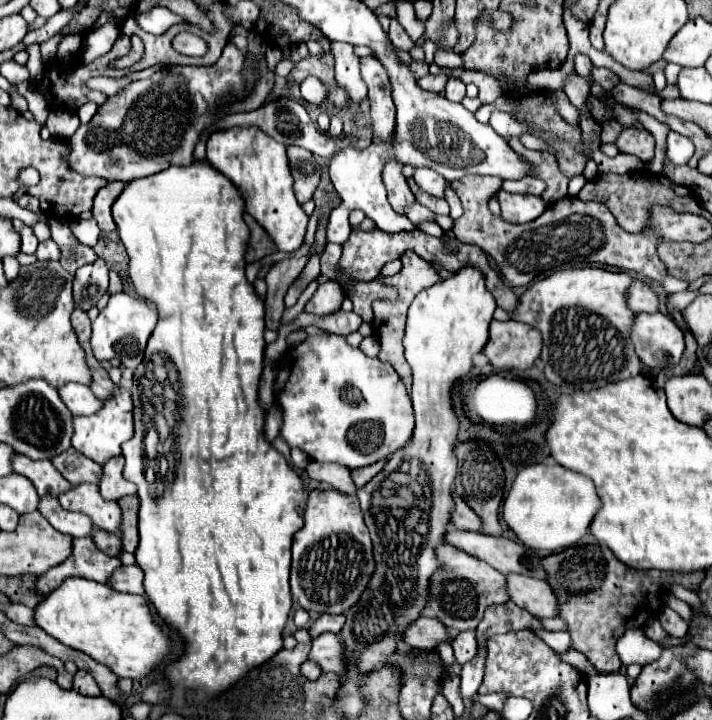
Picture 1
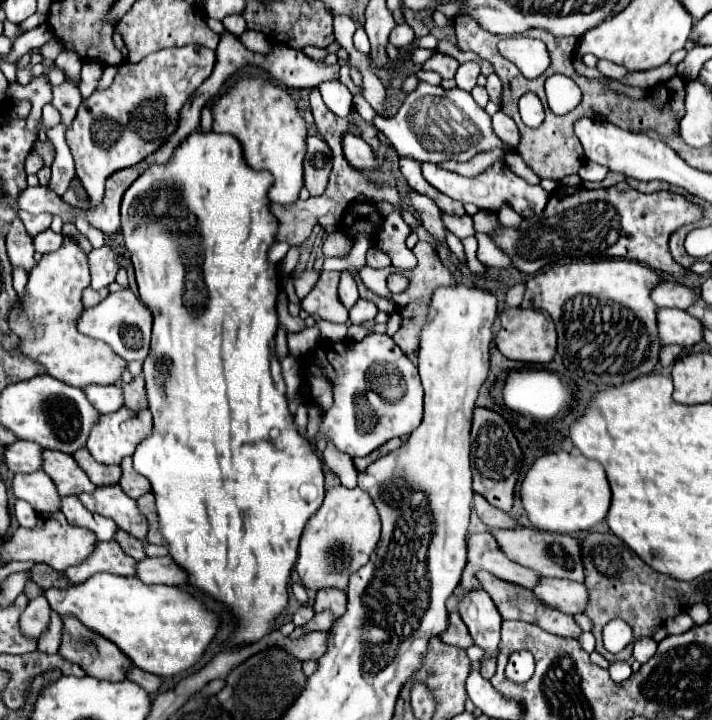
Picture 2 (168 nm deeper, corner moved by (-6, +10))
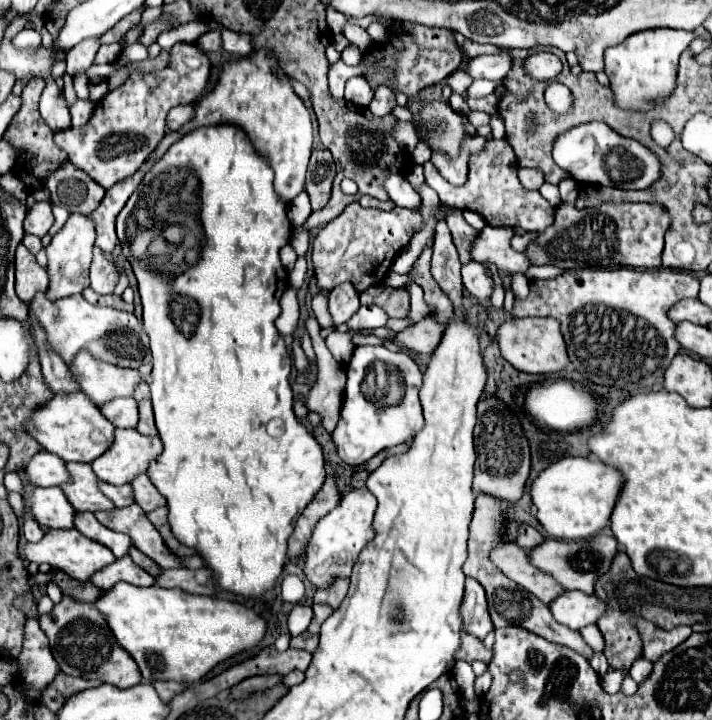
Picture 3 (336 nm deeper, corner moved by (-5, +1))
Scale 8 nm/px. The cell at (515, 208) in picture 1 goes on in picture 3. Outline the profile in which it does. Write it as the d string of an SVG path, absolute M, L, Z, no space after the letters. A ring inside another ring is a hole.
M488 140L480 154L470 156L470 174L464 186L448 184L432 166L432 162L424 164L426 184L436 190L442 204L478 212L492 226L522 226L526 232L540 232L554 222L554 206L548 204L540 196L540 192L526 190L516 176L518 162L512 146L506 140Z

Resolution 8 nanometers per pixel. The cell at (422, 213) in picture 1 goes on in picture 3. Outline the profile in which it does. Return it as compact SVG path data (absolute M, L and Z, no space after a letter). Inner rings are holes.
M486 226L472 242L472 260L492 262L502 272L526 272L530 262L522 252L510 248L512 236L514 230L511 227Z

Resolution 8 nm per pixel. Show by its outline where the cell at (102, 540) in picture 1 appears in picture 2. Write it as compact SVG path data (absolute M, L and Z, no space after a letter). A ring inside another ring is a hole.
M121 529L117 531L117 535L115 535L115 541L121 545L121 549L127 553L127 555L131 555L135 561L141 561L141 559L145 559L147 555L145 555L145 545L139 541L139 539L135 539L135 537L131 537L129 533L123 533Z

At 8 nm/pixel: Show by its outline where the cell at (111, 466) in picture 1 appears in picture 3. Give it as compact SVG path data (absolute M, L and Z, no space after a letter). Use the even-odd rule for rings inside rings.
M138 474L138 478L134 478L132 490L134 490L134 502L136 502L144 512L152 512L154 508L166 504L164 498L158 494L158 490L152 486L152 482L148 480L146 474Z

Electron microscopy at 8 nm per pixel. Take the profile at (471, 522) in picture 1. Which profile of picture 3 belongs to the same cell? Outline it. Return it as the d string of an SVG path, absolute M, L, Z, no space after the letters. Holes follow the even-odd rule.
M522 524L522 526L520 526L520 530L518 530L516 544L518 544L518 546L522 546L524 550L530 550L530 548L534 548L534 546L542 544L542 540L544 540L544 536L542 536L536 528Z

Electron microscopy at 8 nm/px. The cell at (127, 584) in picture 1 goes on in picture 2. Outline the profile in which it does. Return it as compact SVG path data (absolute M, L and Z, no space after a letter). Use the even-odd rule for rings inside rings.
M147 557L137 563L137 577L143 583L163 583L163 585L185 585L189 575L171 557Z

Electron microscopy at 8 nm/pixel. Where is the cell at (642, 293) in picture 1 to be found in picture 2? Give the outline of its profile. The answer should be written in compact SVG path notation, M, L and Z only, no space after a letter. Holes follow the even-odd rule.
M663 281L659 287L653 289L653 301L657 303L657 307L679 307L679 309L687 309L695 303L695 291L679 281Z

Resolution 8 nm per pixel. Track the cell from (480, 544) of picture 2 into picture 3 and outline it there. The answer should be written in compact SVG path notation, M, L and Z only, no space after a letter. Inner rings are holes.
M514 542L496 546L490 552L490 560L494 562L494 566L498 566L498 570L502 570L502 574L506 574L510 580L520 584L522 588L526 588L530 594L534 594L544 604L548 604L550 600L554 600L556 596L564 592L564 588L556 584L552 576L530 566L526 558L526 550Z

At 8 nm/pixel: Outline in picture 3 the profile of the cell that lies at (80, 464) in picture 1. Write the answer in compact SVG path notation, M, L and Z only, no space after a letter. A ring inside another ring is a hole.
M98 482L98 488L102 490L102 494L106 498L110 498L114 502L114 506L122 508L122 506L128 506L134 502L132 498L132 486L126 484L126 486L110 486L106 482Z

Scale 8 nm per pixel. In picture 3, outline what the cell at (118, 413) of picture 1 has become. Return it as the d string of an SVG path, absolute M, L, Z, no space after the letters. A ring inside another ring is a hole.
M116 428L112 446L92 462L92 470L102 482L122 486L146 472L150 460L160 452L162 442L158 436L144 436L138 430Z

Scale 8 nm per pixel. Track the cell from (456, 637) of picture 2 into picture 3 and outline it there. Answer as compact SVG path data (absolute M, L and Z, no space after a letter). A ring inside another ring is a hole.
M462 632L462 644L460 644L458 652L454 654L454 660L466 660L466 662L482 660L488 664L492 660L492 650L484 648L484 644L478 638Z

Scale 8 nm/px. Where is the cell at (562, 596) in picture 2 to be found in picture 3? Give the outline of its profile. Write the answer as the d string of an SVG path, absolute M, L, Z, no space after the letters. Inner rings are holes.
M564 592L554 602L550 602L550 610L556 622L572 630L580 630L588 624L596 624L596 620L606 610L606 604L590 594Z

